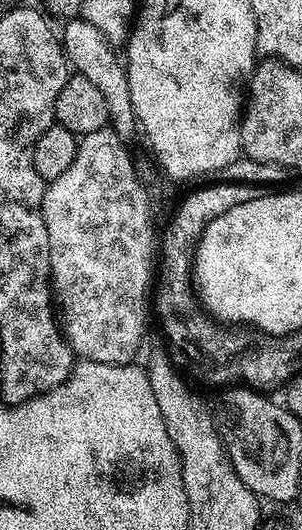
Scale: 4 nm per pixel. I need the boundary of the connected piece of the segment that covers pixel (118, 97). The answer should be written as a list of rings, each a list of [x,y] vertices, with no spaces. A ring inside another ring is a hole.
[[[68,20],[63,23],[63,26],[64,57],[68,59],[71,69],[79,77],[90,80],[90,84],[94,84],[94,88],[98,88],[98,92],[102,92],[102,100],[106,100],[108,109],[108,120],[116,135],[125,140],[131,139],[131,134],[137,133],[138,123],[134,104],[130,100],[130,84],[125,63],[121,59],[119,62],[112,55],[111,48],[104,43],[104,34],[100,31],[103,29],[97,25],[85,20]]]

